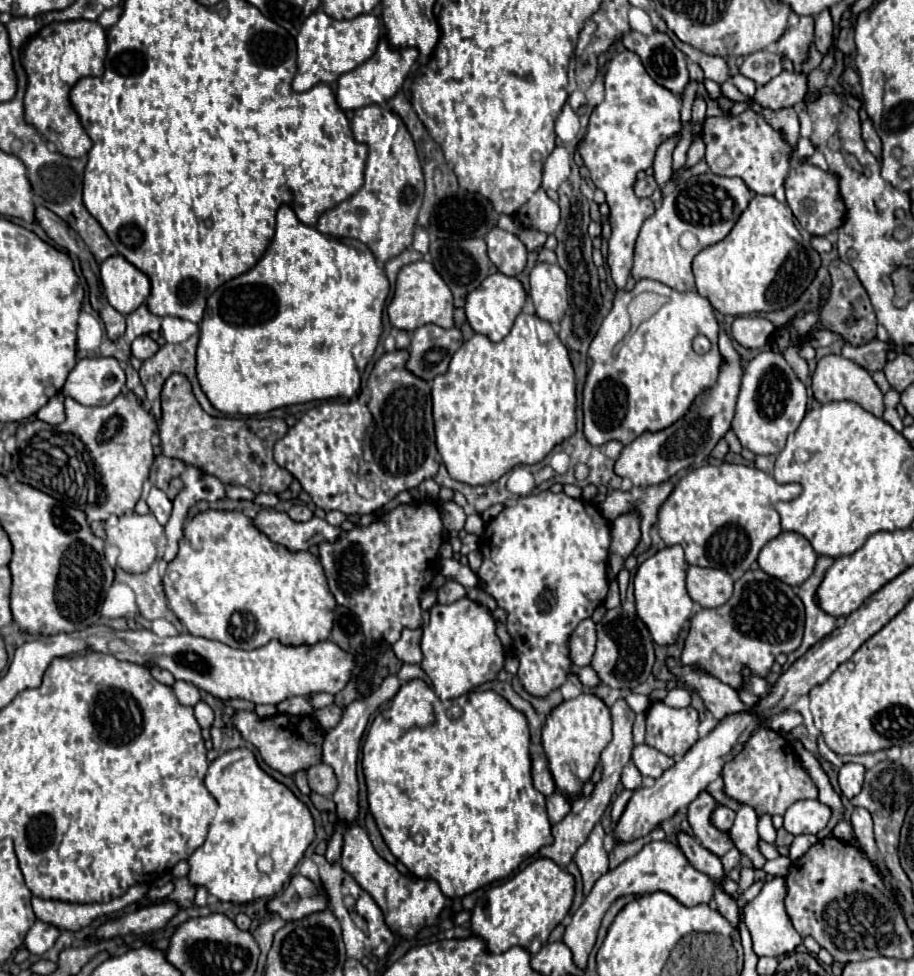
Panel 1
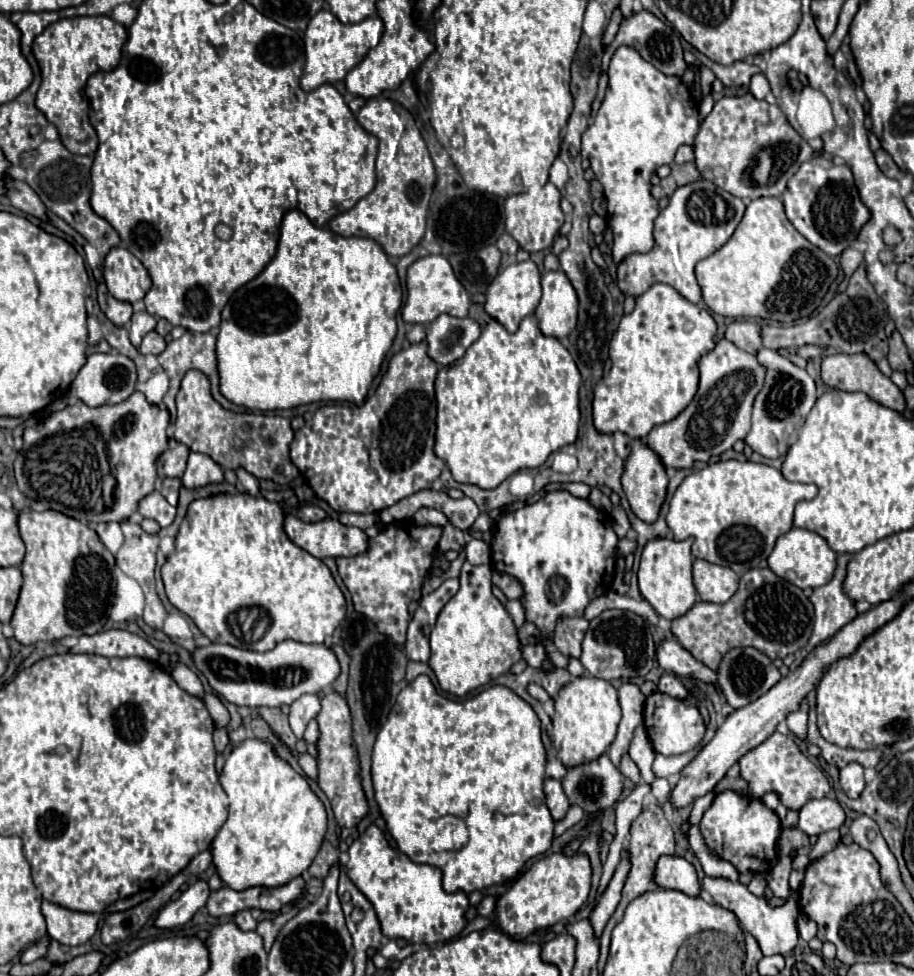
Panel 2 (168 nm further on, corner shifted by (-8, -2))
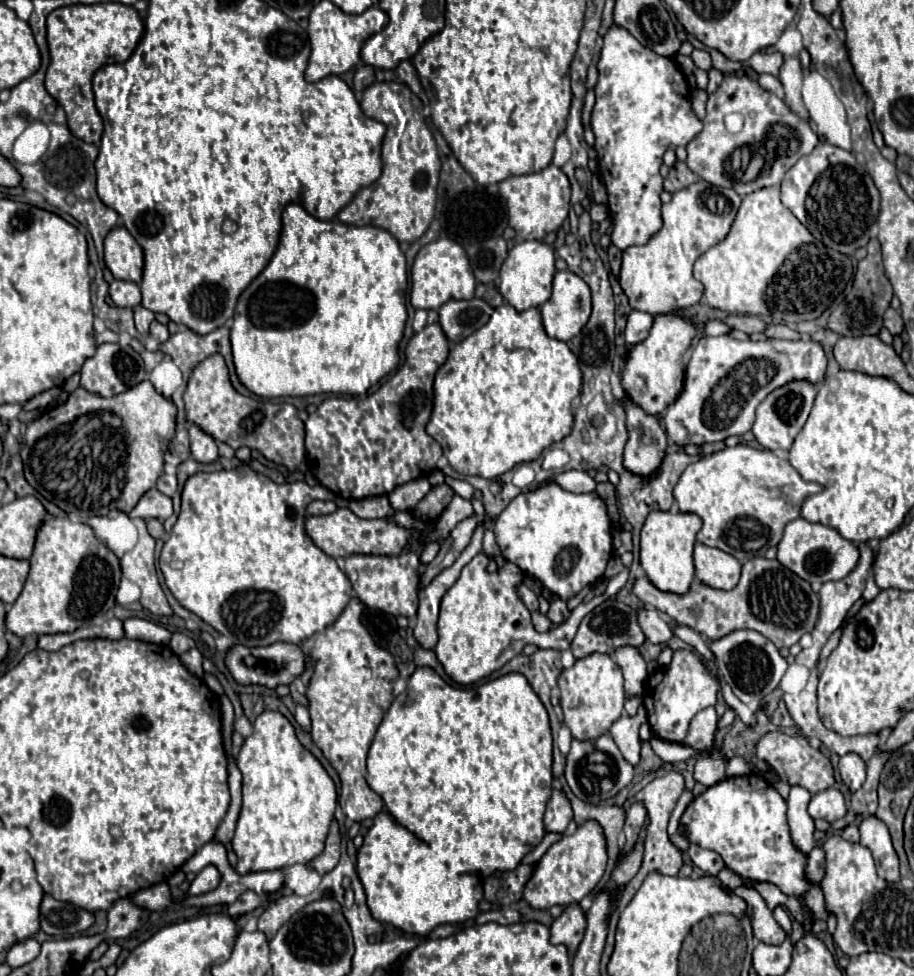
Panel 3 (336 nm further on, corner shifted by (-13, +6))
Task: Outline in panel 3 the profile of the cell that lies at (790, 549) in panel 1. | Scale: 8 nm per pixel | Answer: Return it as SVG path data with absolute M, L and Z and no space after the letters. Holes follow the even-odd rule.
M797 518L785 526L785 534L779 542L777 560L807 582L829 582L841 580L855 568L859 560L859 550L853 542L839 536L837 530L823 524L807 522L805 518Z

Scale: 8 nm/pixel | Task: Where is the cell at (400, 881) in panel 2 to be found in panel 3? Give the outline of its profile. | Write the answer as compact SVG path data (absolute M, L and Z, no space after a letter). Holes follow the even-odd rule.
M379 812L373 818L373 826L365 834L363 846L357 850L357 874L361 878L361 884L365 886L371 914L379 922L393 924L395 928L417 936L429 936L439 924L459 924L469 918L475 918L479 912L479 900L483 898L481 878L471 874L451 876L445 870L445 864L435 860L431 848L425 842L417 840L407 828L399 826L387 812Z

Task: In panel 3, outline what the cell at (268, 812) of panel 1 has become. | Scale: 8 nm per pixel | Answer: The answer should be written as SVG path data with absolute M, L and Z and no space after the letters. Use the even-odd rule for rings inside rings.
M263 712L257 716L253 722L253 732L245 738L235 760L243 774L243 808L231 840L231 848L237 854L235 870L243 876L259 870L279 870L293 864L309 864L323 852L329 824L337 806L335 784L325 768L301 746L293 726L279 712Z

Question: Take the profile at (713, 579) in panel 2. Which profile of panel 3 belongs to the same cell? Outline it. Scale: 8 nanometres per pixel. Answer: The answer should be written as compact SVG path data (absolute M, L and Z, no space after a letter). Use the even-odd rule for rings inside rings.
M695 544L695 576L703 584L719 590L731 590L739 582L741 564L731 554L705 544Z

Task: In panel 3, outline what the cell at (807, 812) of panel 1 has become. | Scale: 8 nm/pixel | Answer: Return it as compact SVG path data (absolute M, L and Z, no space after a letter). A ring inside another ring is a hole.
M827 788L811 798L809 814L813 820L823 818L827 822L835 822L837 818L843 818L847 814L847 804L843 794L837 788Z

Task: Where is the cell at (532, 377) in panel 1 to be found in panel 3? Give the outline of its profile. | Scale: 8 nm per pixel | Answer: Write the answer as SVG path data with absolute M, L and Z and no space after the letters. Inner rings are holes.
M501 304L483 328L451 348L447 362L437 370L435 404L427 434L441 444L455 472L493 480L521 462L537 460L545 448L571 434L575 420L571 404L579 392L579 362L565 342L547 336L539 310L529 308L517 314L513 306Z

